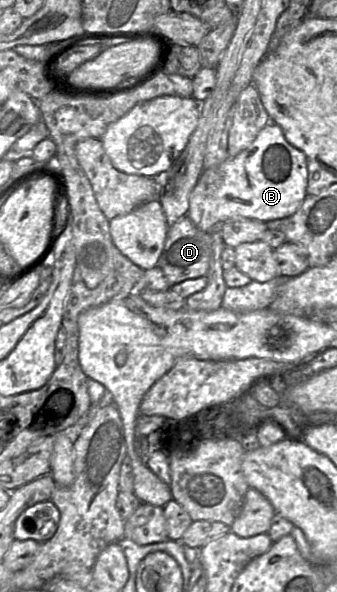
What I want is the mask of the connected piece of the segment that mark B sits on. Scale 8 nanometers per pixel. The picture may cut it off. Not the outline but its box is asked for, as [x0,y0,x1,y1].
[187,121,307,231]

